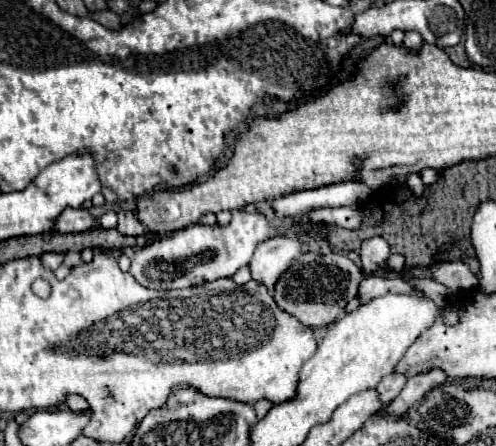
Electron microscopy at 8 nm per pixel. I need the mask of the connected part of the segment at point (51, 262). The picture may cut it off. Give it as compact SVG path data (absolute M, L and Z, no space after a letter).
M42 253L40 255L40 261L46 269L50 271L56 271L56 267L62 263L62 253Z

